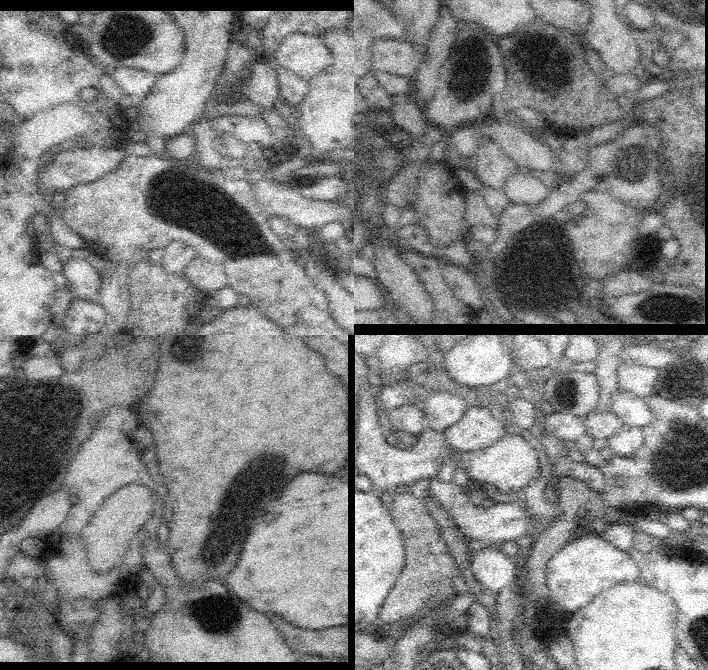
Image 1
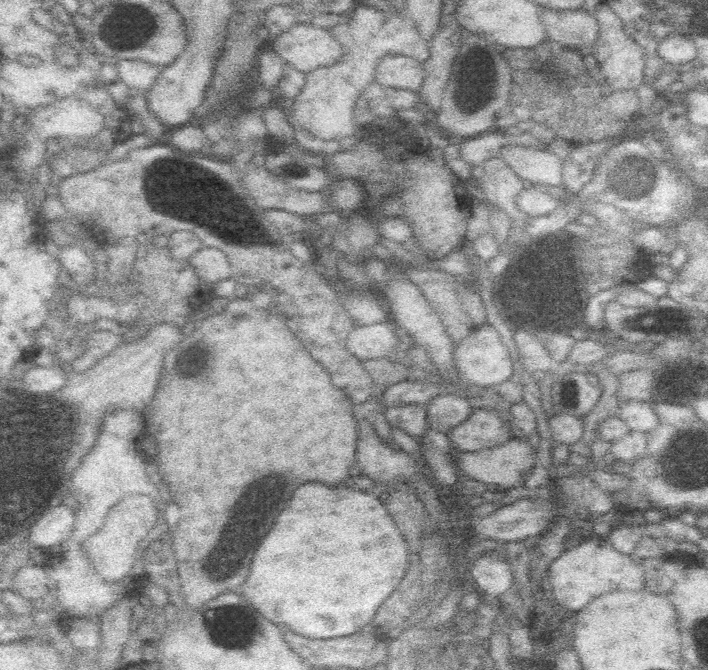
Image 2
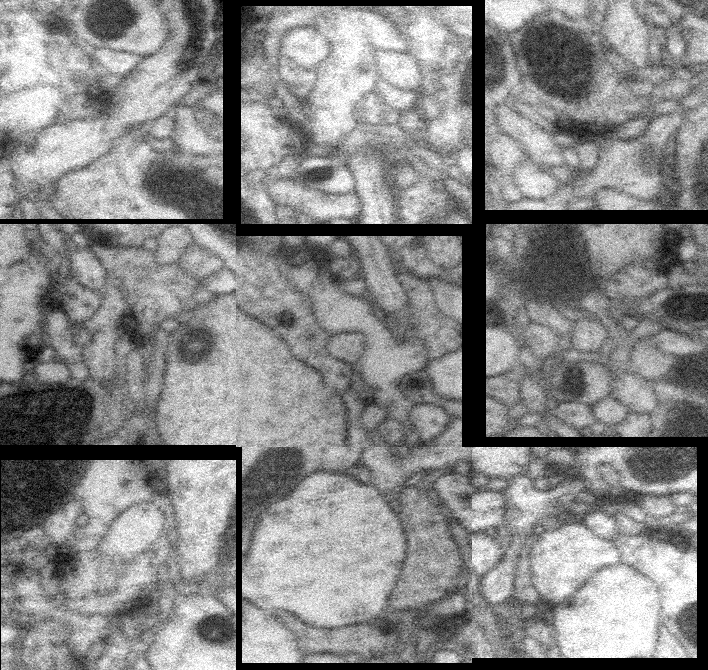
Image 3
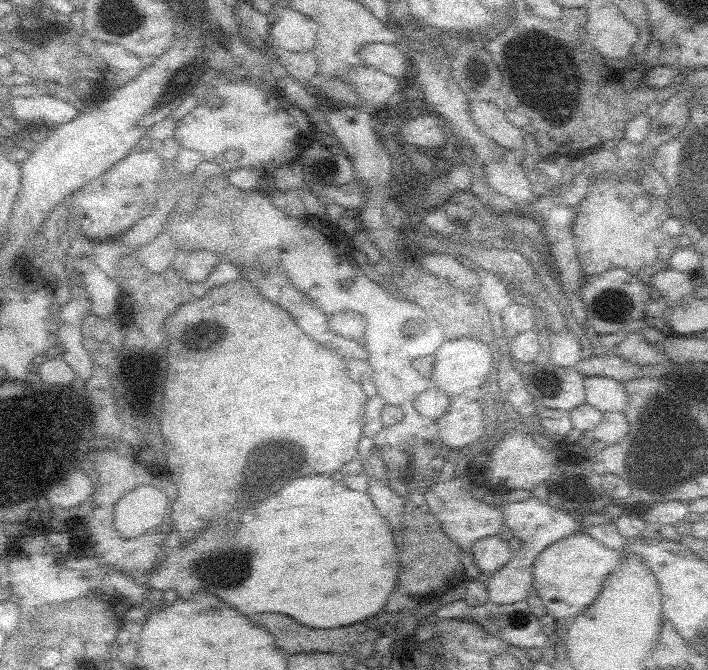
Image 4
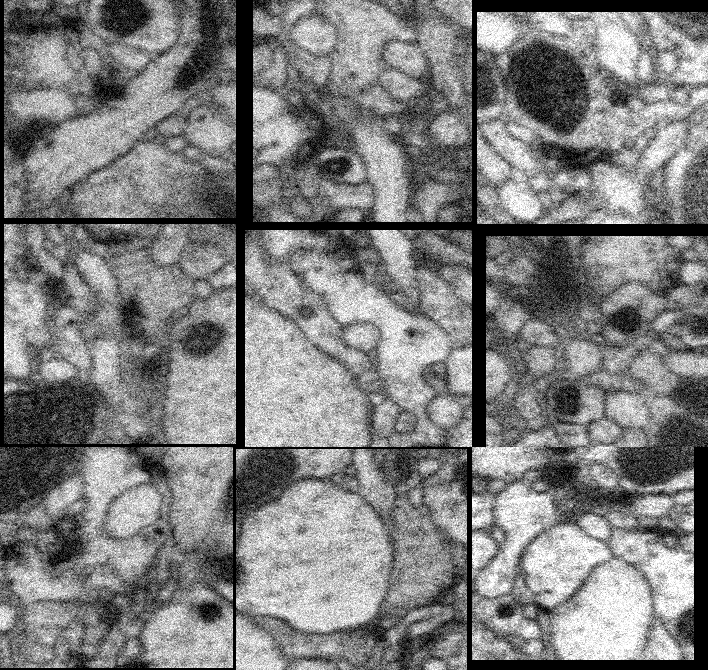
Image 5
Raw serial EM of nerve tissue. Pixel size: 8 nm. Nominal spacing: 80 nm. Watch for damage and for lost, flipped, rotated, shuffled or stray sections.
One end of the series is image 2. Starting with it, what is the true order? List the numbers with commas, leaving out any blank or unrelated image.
2, 1, 3, 5, 4

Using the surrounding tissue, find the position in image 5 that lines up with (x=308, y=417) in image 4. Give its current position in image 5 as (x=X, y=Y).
(x=317, y=424)

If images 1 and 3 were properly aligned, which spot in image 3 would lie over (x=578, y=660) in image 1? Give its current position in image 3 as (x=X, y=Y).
(x=565, y=649)

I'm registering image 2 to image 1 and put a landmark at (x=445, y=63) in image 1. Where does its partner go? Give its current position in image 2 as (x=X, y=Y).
(x=449, y=74)

